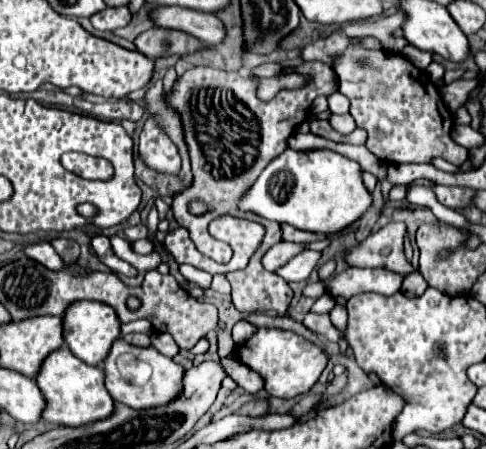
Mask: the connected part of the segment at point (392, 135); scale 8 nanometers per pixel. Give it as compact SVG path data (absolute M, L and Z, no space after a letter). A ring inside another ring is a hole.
M348 46L334 58L334 72L338 76L338 90L350 98L350 114L356 120L356 126L368 132L364 146L382 162L430 164L434 158L444 158L460 166L468 160L468 150L450 136L454 118L444 106L438 86L402 54L386 52L382 48L368 50L362 46ZM356 60L376 60L380 70L370 72L370 68L362 68Z

